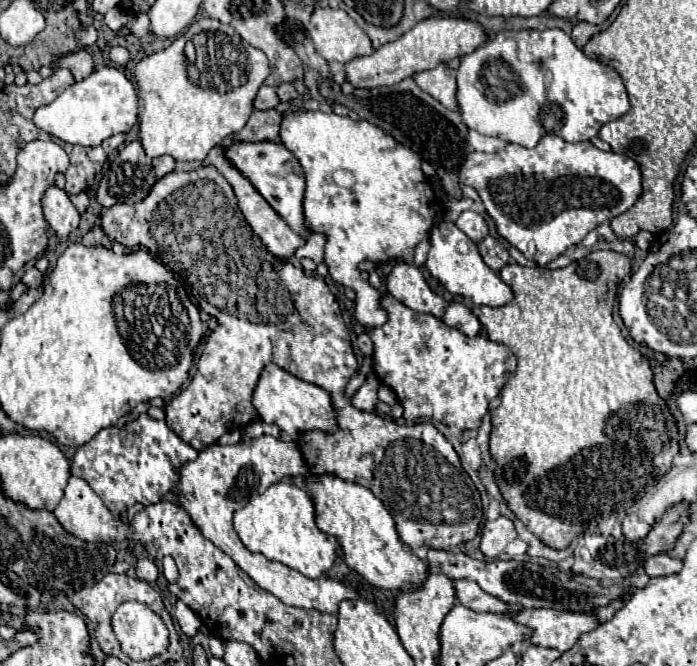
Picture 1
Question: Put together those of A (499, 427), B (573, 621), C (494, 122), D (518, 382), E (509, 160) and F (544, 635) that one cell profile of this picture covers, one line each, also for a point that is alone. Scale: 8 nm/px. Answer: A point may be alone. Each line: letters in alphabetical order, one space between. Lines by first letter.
A D
B F
C
E

